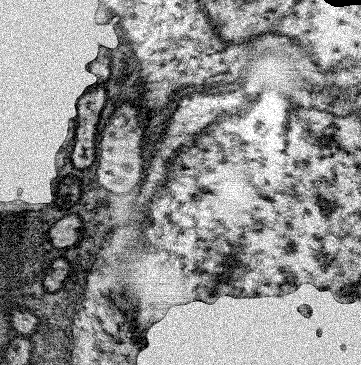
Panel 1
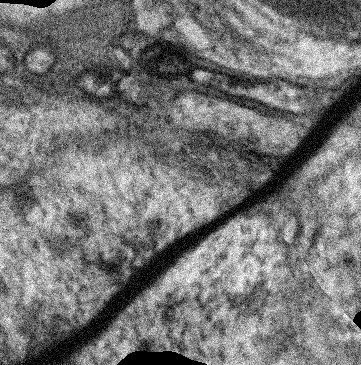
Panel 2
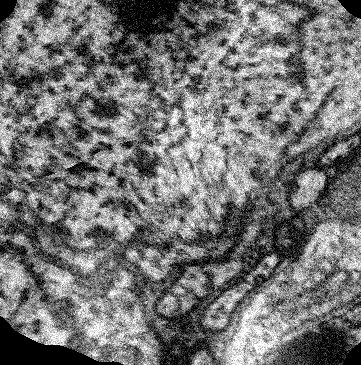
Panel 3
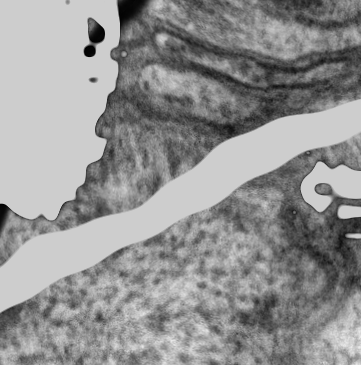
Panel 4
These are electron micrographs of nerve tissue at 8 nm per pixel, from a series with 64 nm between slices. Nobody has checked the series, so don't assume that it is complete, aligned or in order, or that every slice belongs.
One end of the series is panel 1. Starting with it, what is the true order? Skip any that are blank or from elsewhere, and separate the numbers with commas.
1, 4, 2, 3

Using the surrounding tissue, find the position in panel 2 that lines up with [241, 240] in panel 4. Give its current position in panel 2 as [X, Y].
[245, 226]

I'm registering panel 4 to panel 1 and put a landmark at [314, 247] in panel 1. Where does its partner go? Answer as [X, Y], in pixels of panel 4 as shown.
[108, 313]

